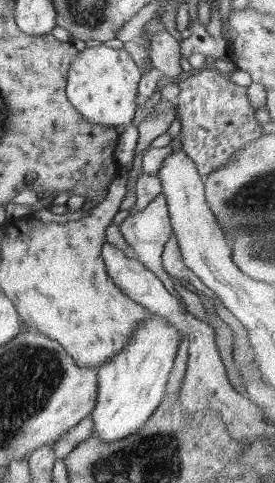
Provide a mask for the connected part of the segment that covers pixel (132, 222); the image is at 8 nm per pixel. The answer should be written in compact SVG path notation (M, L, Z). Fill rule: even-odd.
M164 194L158 195L154 198L144 210L129 214L122 223L119 225L120 231L126 240L126 243L134 249L135 254L138 256L137 261L140 261L144 267L154 273L158 279L164 284L164 288L180 302L186 312L188 311L184 299L178 294L174 288L174 281L170 275L164 271L161 263L161 257L165 248L165 243L169 240L173 229L169 217L168 204Z

